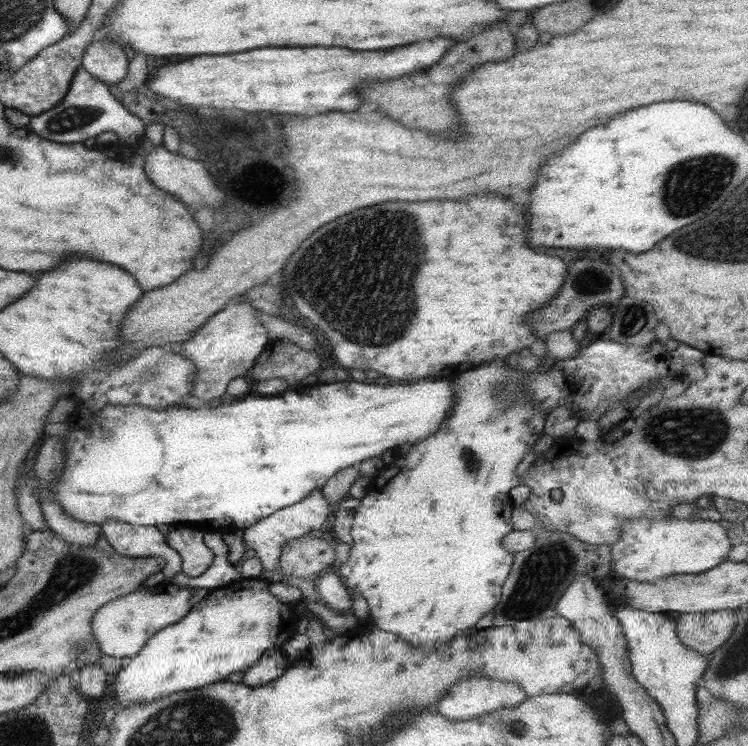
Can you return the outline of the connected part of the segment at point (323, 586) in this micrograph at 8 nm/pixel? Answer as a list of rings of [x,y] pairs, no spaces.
[[[330,567],[318,574],[318,577],[319,600],[336,613],[340,614],[343,610],[349,610],[352,603],[351,594],[343,586],[343,580],[338,575],[338,572],[333,571]]]

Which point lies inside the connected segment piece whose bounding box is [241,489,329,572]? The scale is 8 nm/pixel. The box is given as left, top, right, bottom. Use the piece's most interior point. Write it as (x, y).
(266, 538)

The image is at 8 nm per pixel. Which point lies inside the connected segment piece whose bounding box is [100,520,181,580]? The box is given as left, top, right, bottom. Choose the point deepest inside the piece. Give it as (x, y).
(128, 540)

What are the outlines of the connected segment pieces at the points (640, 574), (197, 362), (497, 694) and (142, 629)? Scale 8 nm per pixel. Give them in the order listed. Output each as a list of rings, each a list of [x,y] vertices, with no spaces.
[[[670,516],[657,521],[631,519],[622,524],[620,537],[610,545],[610,568],[623,579],[651,583],[664,576],[694,575],[705,572],[727,561],[729,551],[729,537],[717,521],[701,519],[691,521]]]
[[[232,301],[211,315],[207,322],[187,340],[174,345],[175,352],[191,358],[196,368],[191,394],[201,400],[219,398],[225,393],[229,380],[242,374],[254,363],[255,358],[269,342],[266,328],[256,317],[258,310],[249,303]]]
[[[468,674],[466,678],[460,678],[456,682],[457,684],[448,688],[448,692],[445,692],[444,696],[440,697],[441,700],[435,704],[435,712],[445,716],[447,720],[471,720],[498,708],[513,708],[527,697],[514,682],[491,680],[478,674]]]
[[[171,582],[159,586],[142,586],[139,590],[110,600],[98,608],[91,618],[91,632],[101,654],[124,661],[135,656],[153,634],[186,616],[190,611],[192,593],[190,588],[178,587]]]

